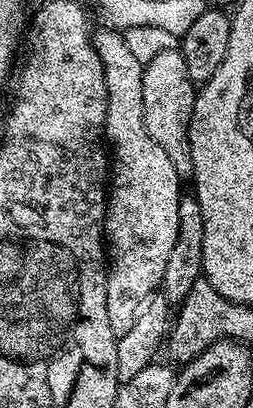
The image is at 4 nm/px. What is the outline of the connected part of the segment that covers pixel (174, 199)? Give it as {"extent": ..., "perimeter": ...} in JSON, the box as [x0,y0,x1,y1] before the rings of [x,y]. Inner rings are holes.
{"extent":[93,27,183,337],"perimeter":[[[97,27],[93,30],[93,46],[99,55],[99,59],[105,68],[105,78],[107,79],[107,119],[105,120],[104,140],[111,150],[111,176],[107,181],[107,204],[105,207],[105,236],[104,244],[107,246],[107,272],[105,282],[107,283],[107,319],[111,319],[111,331],[115,336],[122,337],[131,331],[131,323],[135,323],[137,312],[143,308],[146,301],[158,292],[161,284],[163,270],[167,268],[167,255],[171,255],[175,247],[175,238],[179,235],[179,199],[183,196],[181,189],[182,174],[177,172],[175,163],[171,163],[171,158],[167,156],[167,151],[147,135],[147,123],[143,123],[143,71],[145,66],[135,55],[127,48],[124,36],[115,29]]]}

